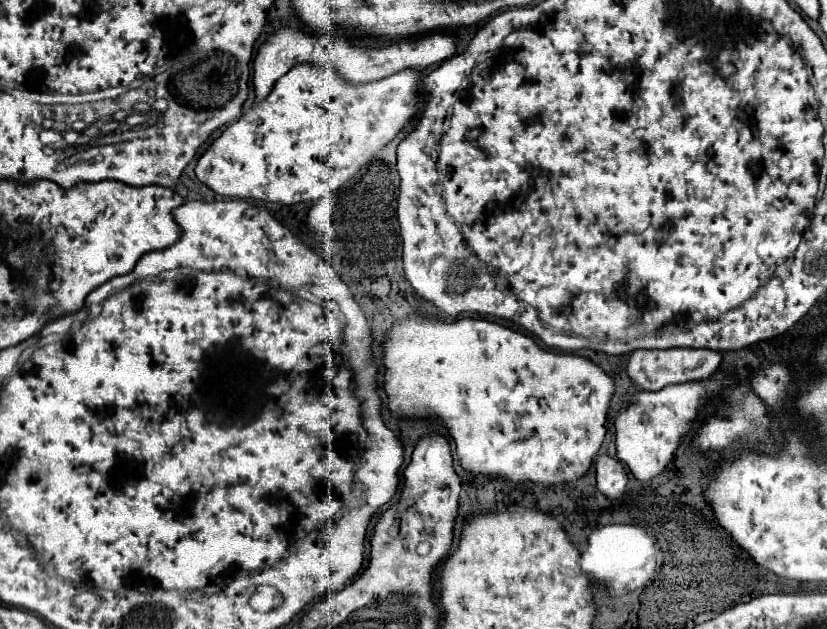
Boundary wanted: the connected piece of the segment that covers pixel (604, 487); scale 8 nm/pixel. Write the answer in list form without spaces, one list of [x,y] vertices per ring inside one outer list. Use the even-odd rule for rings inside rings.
[[[610,455],[598,457],[596,479],[598,479],[598,489],[610,499],[622,497],[624,487],[628,483],[628,475],[626,475],[624,465],[618,459],[612,459]]]

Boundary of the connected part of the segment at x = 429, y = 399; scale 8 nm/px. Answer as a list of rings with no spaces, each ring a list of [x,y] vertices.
[[[412,313],[410,317],[396,321],[392,329],[386,333],[386,339],[382,341],[382,355],[384,355],[384,391],[388,395],[390,411],[416,419],[416,417],[432,417],[438,419],[444,429],[448,429],[448,435],[456,443],[456,453],[460,459],[460,465],[464,471],[476,473],[476,475],[490,475],[490,477],[500,477],[510,483],[540,483],[540,485],[558,485],[558,483],[570,483],[580,477],[584,477],[592,465],[592,459],[600,451],[604,437],[606,437],[606,413],[610,407],[610,399],[614,395],[614,381],[610,375],[606,375],[598,365],[594,365],[590,359],[580,357],[580,355],[564,355],[564,353],[552,353],[548,349],[542,349],[532,337],[518,333],[506,325],[488,321],[488,319],[474,319],[474,317],[464,317],[456,321],[442,321],[438,317],[428,317],[428,315],[418,315]]]

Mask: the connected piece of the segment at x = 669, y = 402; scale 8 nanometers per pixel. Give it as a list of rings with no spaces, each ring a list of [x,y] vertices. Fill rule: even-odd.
[[[716,373],[714,377],[700,383],[684,383],[680,387],[664,387],[664,391],[640,391],[630,397],[628,407],[624,407],[616,417],[616,449],[618,459],[628,465],[632,475],[638,481],[650,481],[660,475],[670,463],[680,437],[690,429],[696,419],[700,399],[712,393],[718,393],[732,379],[724,373]]]

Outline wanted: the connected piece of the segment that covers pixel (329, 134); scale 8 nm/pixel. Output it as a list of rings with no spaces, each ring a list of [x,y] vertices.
[[[298,63],[276,81],[266,99],[256,101],[236,123],[226,127],[220,137],[208,145],[196,163],[196,177],[214,193],[232,199],[258,199],[282,205],[317,201],[307,213],[306,224],[311,230],[317,230],[324,242],[332,241],[335,237],[332,217],[337,201],[334,191],[352,179],[418,113],[420,75],[422,73],[416,69],[404,69],[368,85],[352,85],[342,79],[334,67],[320,69],[310,63]]]

